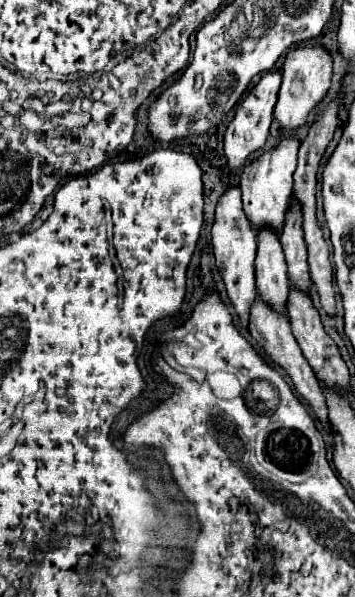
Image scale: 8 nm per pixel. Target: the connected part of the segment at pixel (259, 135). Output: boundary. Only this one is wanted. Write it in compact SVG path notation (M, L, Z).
M266 73L262 75L262 79L258 81L258 85L248 93L248 97L238 105L234 119L230 121L226 133L224 133L224 153L228 159L228 167L234 171L238 167L244 167L250 159L250 155L254 151L260 151L266 141L268 141L268 133L270 133L270 125L272 125L272 111L278 99L278 91L280 91L280 83L282 77L280 73Z

